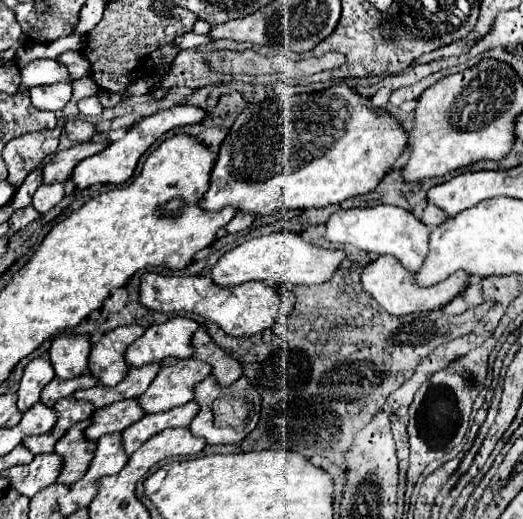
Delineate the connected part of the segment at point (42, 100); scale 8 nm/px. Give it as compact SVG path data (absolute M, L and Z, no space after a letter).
M51 84L51 86L35 86L29 90L31 104L39 110L63 110L63 106L71 98L71 84Z

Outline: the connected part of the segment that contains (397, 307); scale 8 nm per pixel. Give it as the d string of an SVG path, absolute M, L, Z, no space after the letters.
M379 256L375 262L367 264L361 272L363 290L367 290L377 300L377 304L393 316L439 310L441 306L445 306L447 302L451 302L455 296L459 296L463 292L467 274L465 272L455 272L451 278L447 278L447 280L435 284L435 286L429 286L429 288L421 288L421 286L413 284L411 278L413 278L413 274L409 270L405 270L393 256Z

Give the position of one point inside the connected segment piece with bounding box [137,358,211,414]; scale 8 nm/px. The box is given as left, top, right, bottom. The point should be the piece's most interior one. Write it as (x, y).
(173, 386)

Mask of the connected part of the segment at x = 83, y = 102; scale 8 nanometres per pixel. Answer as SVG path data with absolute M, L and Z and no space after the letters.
M97 96L81 98L77 106L79 106L79 112L81 112L81 114L85 114L85 116L97 116L97 114L101 114L101 112L103 112L103 106L99 104Z

